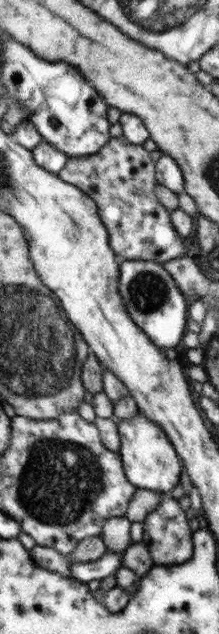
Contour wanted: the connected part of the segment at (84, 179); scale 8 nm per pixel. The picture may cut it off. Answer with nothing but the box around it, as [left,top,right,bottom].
[58,136,185,264]

